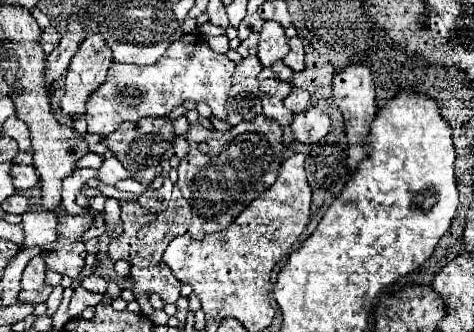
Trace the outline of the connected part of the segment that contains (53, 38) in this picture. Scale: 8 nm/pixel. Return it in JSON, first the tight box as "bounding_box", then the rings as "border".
{"bounding_box":[39,25,59,51],"border":[[[49,25],[49,27],[45,27],[43,29],[43,33],[41,33],[41,37],[39,37],[39,43],[41,43],[41,49],[43,51],[53,51],[57,45],[59,45],[59,33]]]}

